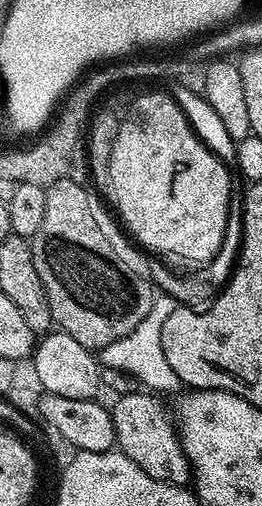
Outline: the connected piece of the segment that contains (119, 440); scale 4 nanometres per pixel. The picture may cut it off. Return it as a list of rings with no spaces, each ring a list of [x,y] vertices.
[[[139,390],[134,393],[128,393],[125,396],[117,395],[115,397],[114,402],[116,405],[111,405],[110,411],[112,413],[112,421],[114,422],[114,434],[116,435],[115,447],[121,452],[126,458],[130,458],[130,462],[134,462],[134,466],[138,466],[142,470],[146,470],[146,474],[150,474],[150,478],[158,478],[159,480],[165,480],[166,482],[170,482],[171,484],[179,484],[181,486],[187,485],[192,478],[192,468],[188,465],[188,459],[186,458],[186,454],[182,450],[182,446],[180,445],[180,435],[176,433],[176,426],[173,420],[173,417],[170,415],[169,409],[168,412],[164,409],[164,404],[160,400],[161,397],[159,395],[153,394],[148,390]]]

